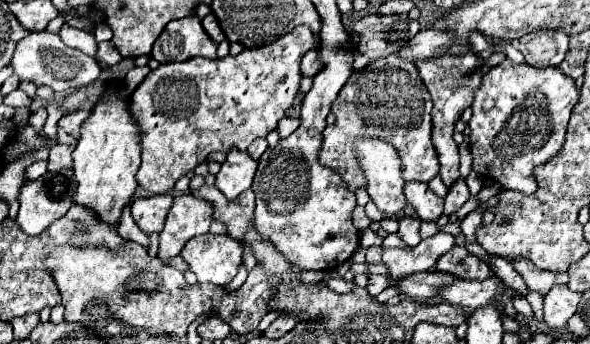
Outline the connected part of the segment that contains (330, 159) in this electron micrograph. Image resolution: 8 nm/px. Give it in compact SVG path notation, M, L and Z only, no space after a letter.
M401 53L379 57L365 69L355 71L333 101L331 113L337 117L337 121L327 125L323 131L319 163L339 171L347 189L357 191L365 187L367 179L359 165L353 143L357 139L383 139L397 149L405 181L427 183L439 173L437 153L431 143L431 107L433 103L429 91L413 63L409 63Z

